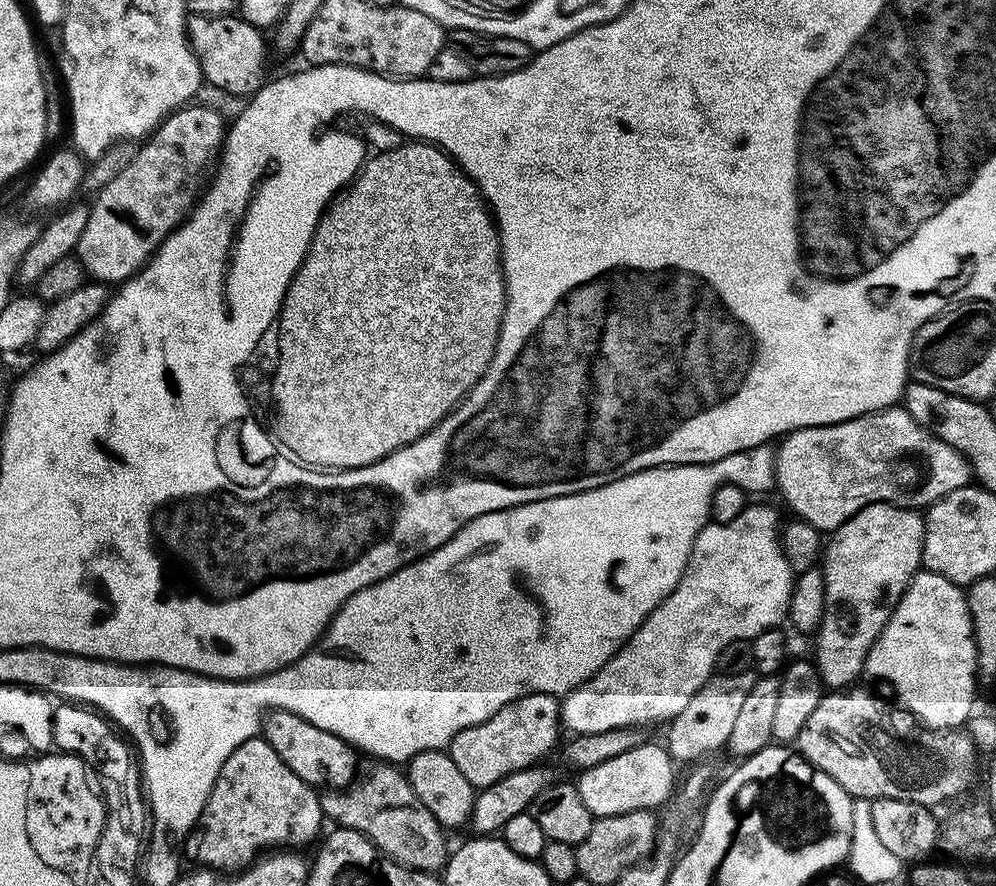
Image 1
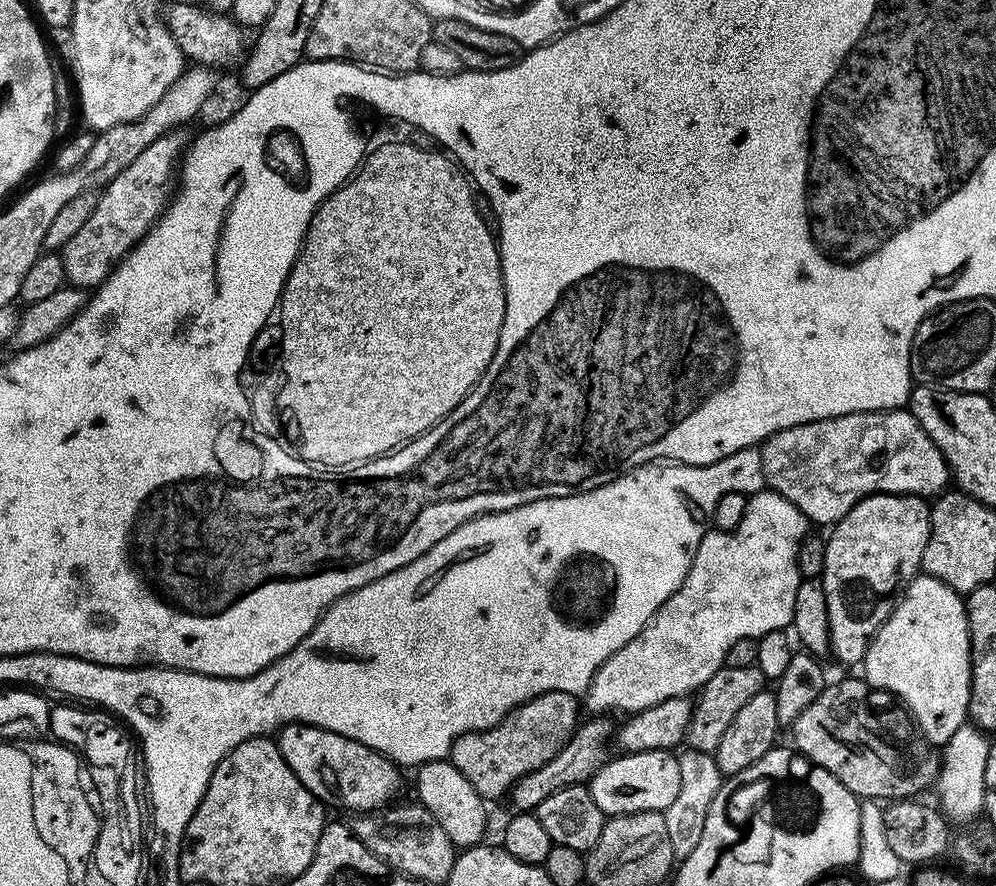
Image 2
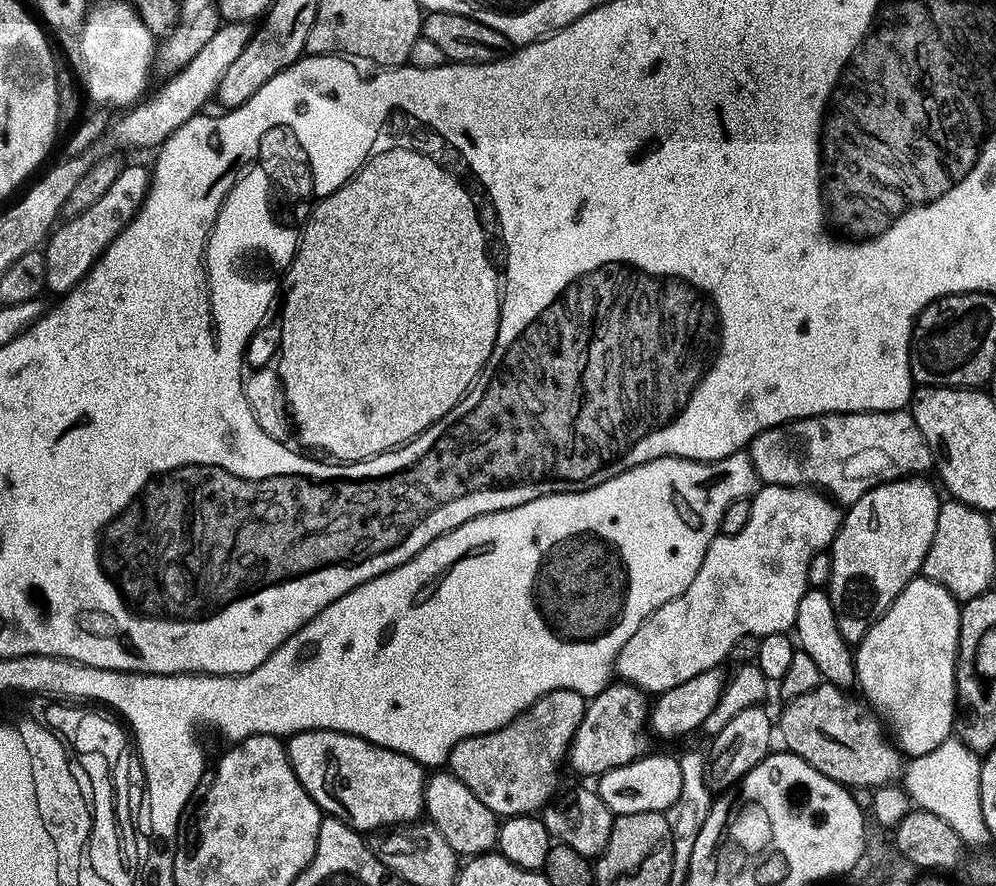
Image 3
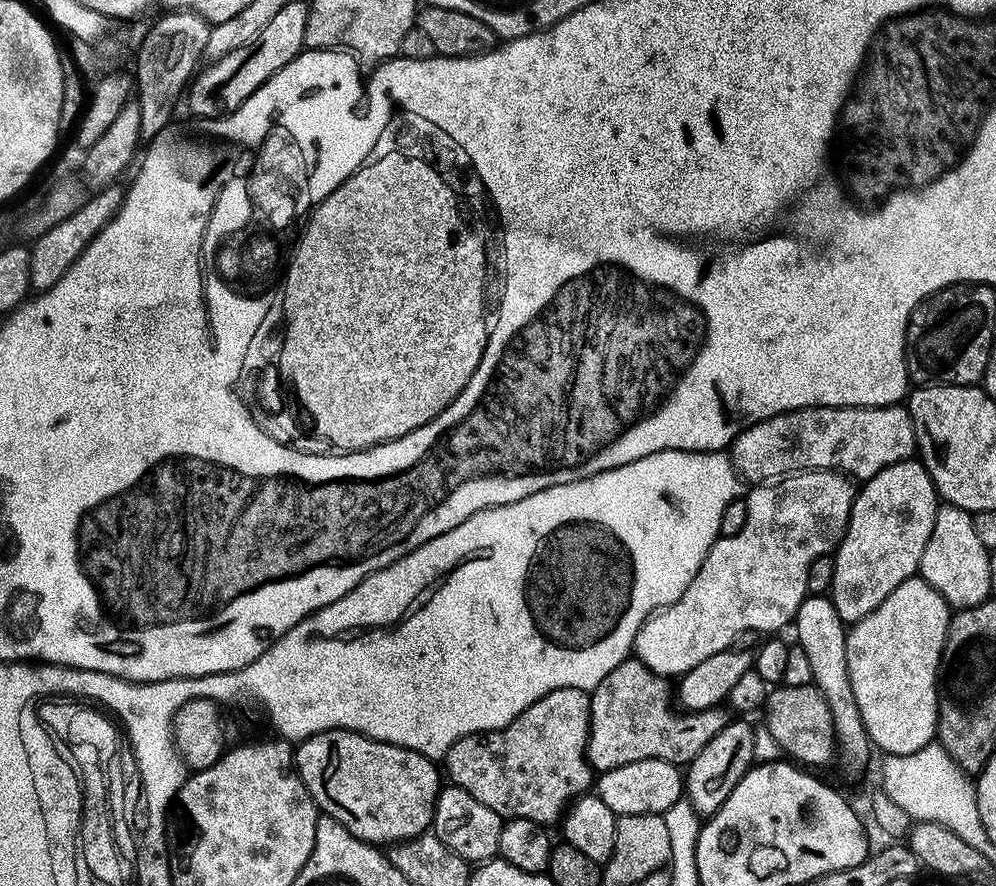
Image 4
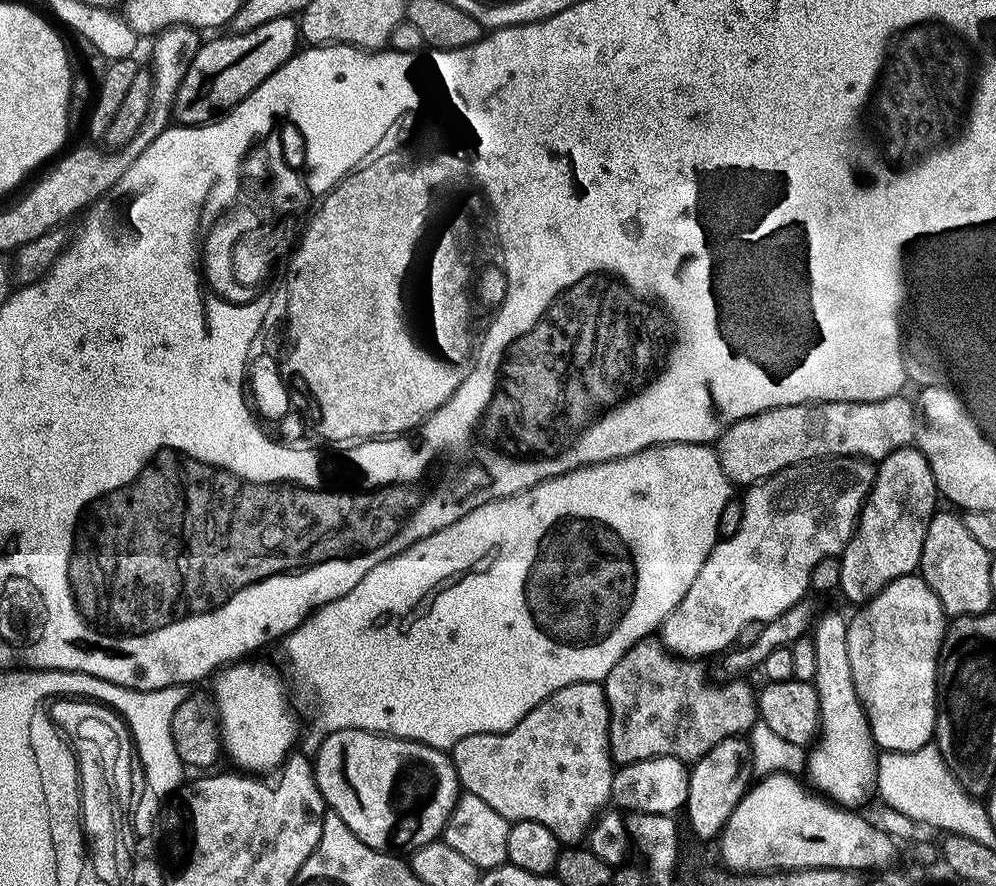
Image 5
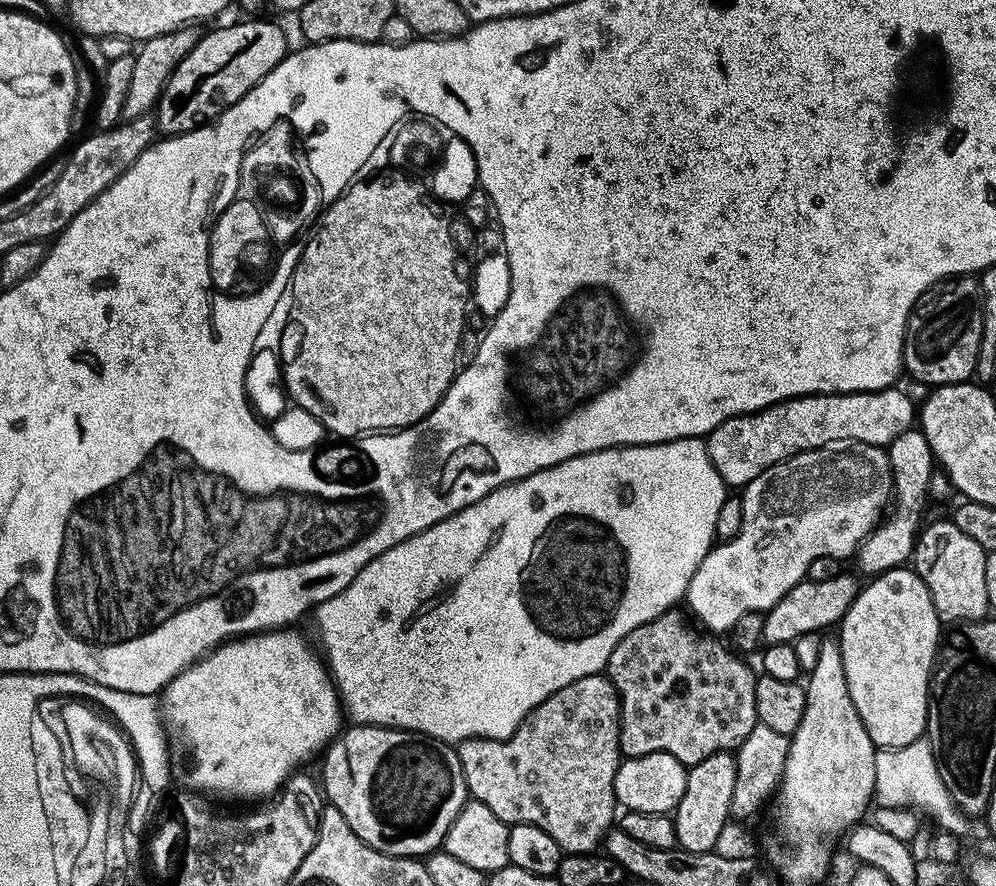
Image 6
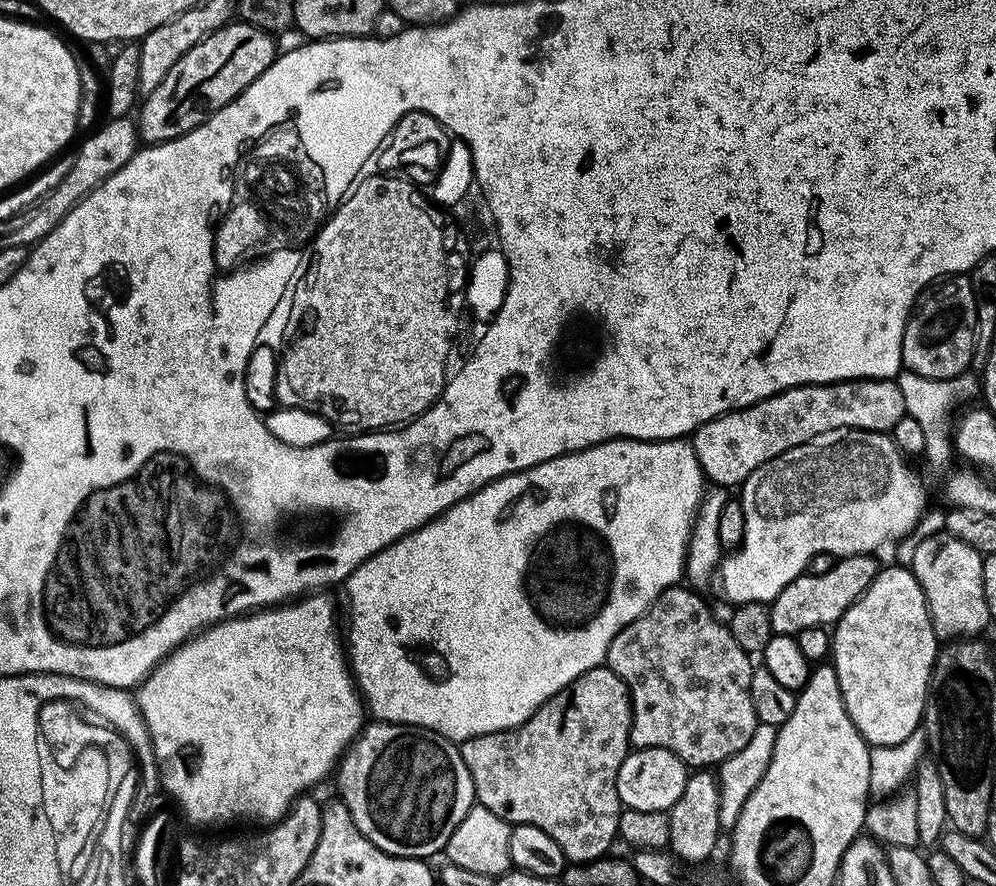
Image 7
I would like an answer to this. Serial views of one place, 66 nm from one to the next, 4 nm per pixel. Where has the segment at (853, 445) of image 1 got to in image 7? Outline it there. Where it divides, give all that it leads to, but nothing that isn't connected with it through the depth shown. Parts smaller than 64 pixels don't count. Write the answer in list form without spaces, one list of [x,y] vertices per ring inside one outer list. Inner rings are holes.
[[[892,378],[803,384],[706,422],[691,433],[690,443],[700,468],[711,483],[713,480],[716,484],[740,486],[758,466],[794,446],[810,444],[817,438],[850,428],[888,434],[905,414],[902,390]]]

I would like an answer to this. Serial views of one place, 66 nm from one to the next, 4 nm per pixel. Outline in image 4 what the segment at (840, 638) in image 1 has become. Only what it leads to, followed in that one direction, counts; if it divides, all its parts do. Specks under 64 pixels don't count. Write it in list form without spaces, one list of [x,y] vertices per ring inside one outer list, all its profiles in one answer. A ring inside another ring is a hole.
[[[919,459],[899,460],[863,481],[852,501],[852,513],[844,536],[834,549],[833,582],[830,598],[844,619],[845,625],[856,624],[866,614],[878,610],[902,582],[913,579],[920,571],[922,550],[926,550],[926,542],[930,542],[930,530],[934,530],[934,518],[938,507],[938,493],[930,474]]]

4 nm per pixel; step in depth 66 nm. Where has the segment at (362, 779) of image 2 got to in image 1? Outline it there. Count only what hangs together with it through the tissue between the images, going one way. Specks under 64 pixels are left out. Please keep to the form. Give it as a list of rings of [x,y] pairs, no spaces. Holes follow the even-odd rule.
[[[286,710],[269,711],[264,717],[262,739],[274,746],[278,758],[282,758],[282,762],[302,778],[302,782],[313,786],[325,784],[325,789],[339,790],[357,779],[357,749],[342,738],[306,722],[306,718],[298,718],[298,714],[290,714]]]

